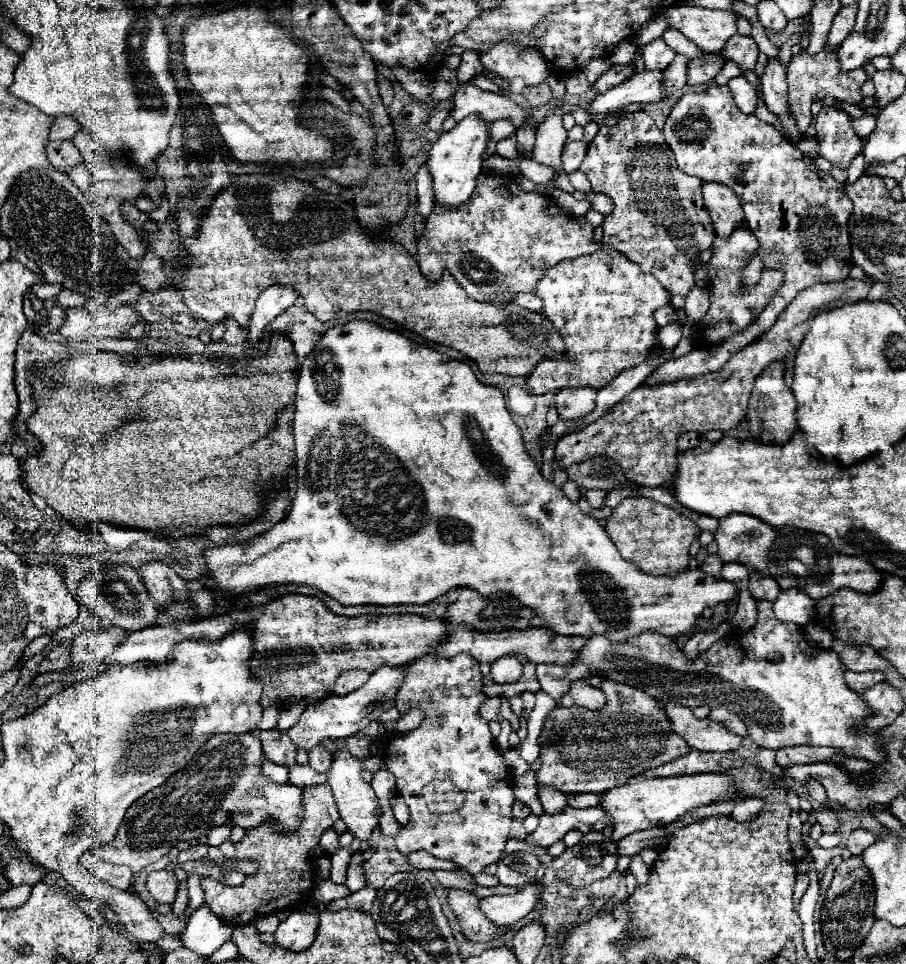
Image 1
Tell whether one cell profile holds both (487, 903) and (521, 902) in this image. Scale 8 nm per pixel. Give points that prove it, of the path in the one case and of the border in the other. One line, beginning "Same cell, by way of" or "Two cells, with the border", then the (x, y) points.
Same cell, by way of (504, 902)

